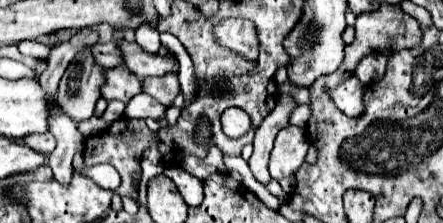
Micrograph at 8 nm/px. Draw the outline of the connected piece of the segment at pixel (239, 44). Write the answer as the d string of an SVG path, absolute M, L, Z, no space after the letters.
M223 19L213 27L215 41L233 49L237 55L245 59L255 59L259 55L259 39L255 33L255 25L247 19Z

